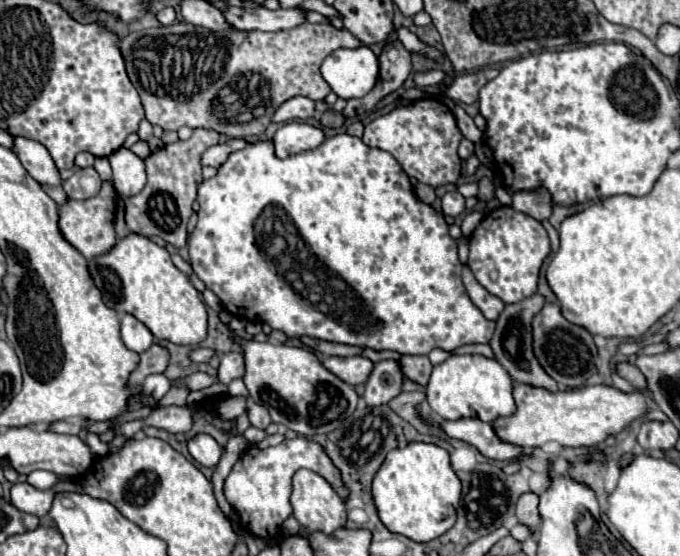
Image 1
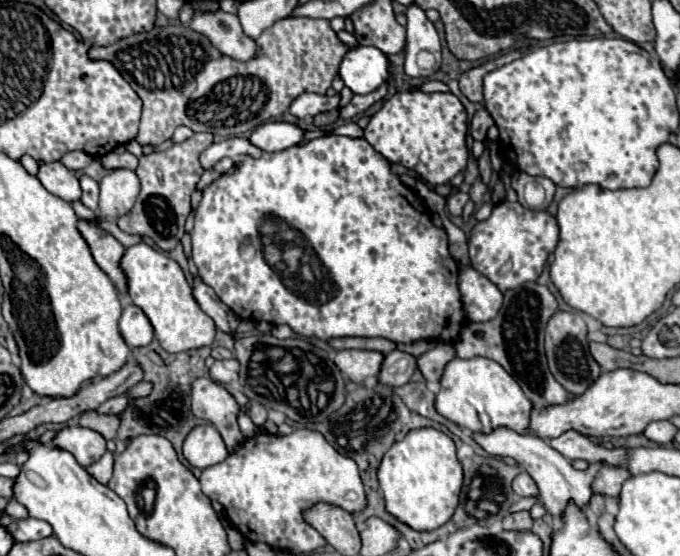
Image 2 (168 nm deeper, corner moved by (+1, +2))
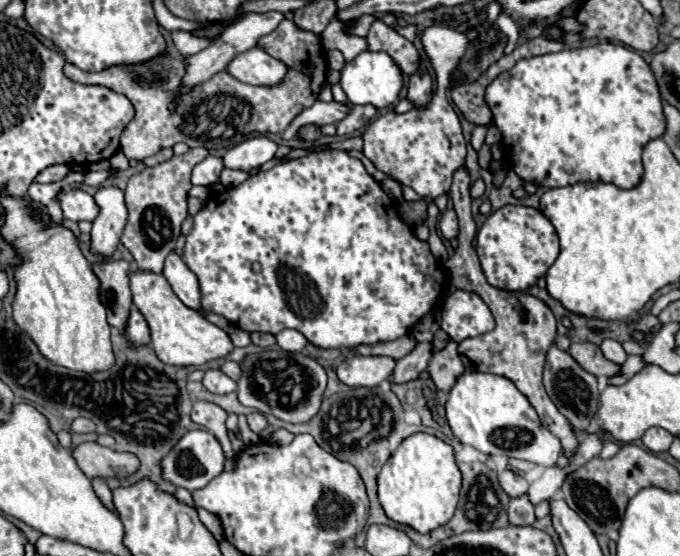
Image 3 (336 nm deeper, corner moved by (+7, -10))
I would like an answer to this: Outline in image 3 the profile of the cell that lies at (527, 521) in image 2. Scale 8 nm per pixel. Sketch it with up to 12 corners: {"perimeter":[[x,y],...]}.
{"perimeter":[[528,494],[510,500],[510,524],[532,526],[534,506]]}

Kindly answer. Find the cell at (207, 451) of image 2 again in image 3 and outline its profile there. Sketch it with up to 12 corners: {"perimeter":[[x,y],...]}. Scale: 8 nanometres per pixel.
{"perimeter":[[192,430],[160,466],[164,480],[194,492],[224,470],[212,432]]}

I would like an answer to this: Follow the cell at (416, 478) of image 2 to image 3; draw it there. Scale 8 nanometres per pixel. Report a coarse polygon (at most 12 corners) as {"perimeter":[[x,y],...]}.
{"perimeter":[[408,436],[380,470],[388,518],[426,534],[454,516],[452,446]]}

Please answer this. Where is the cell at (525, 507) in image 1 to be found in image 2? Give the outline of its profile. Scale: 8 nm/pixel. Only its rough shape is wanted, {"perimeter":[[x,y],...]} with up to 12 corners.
{"perimeter":[[526,472],[514,478],[512,488],[520,498],[534,496],[538,486]]}

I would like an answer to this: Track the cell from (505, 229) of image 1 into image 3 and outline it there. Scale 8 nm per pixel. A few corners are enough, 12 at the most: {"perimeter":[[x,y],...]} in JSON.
{"perimeter":[[504,206],[476,234],[490,286],[526,290],[560,252],[536,208]]}

